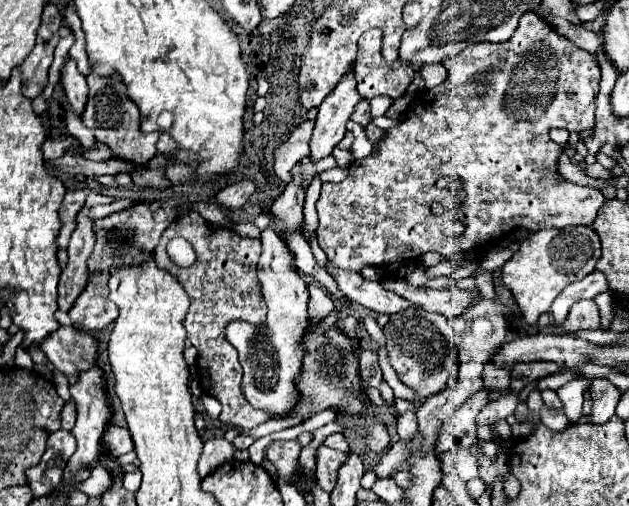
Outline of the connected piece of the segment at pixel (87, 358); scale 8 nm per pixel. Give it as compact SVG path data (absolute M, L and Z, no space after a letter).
M62 326L42 342L42 350L54 368L62 372L70 384L74 384L74 378L82 370L96 364L98 340L88 332Z

